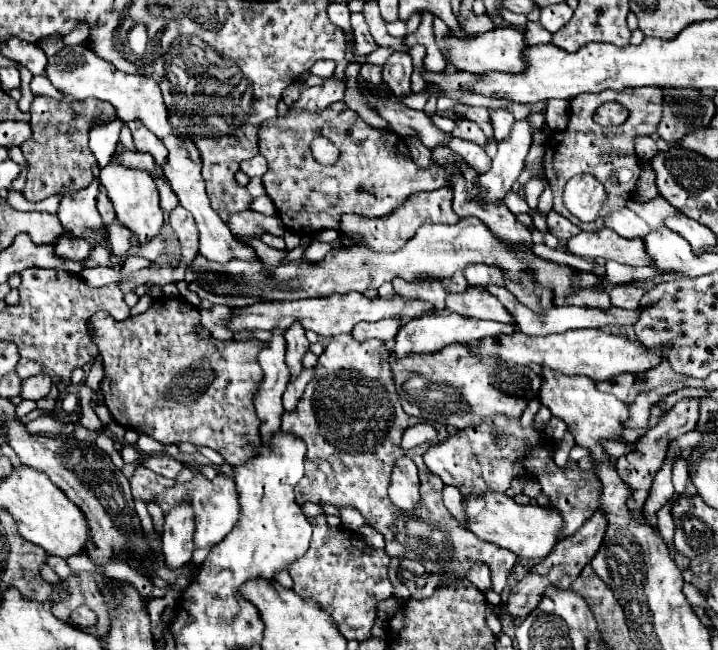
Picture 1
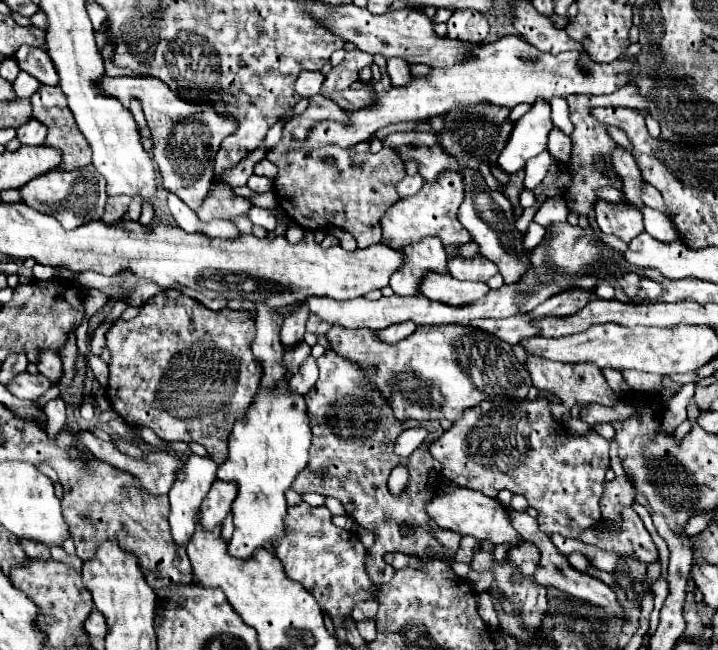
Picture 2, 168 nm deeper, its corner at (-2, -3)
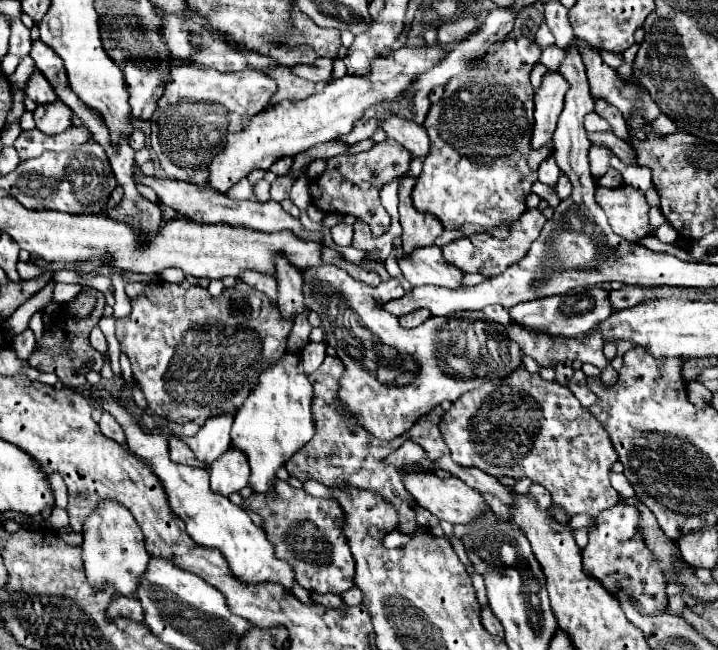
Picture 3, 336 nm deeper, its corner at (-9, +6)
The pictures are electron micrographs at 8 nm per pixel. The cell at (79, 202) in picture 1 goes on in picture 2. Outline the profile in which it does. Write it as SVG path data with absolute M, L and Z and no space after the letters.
M94 164L82 166L78 170L52 170L40 174L26 186L18 188L18 192L26 206L44 214L54 214L54 218L58 218L66 230L74 230L76 226L92 220L100 220L106 204L106 182L102 182L102 176L98 170L94 170Z

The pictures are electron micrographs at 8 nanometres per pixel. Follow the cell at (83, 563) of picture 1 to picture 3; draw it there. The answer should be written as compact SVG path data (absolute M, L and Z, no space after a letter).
M55 507L55 509L53 509L53 513L51 513L51 517L49 517L49 523L51 523L53 527L57 527L57 529L65 529L65 527L69 527L67 511L65 511L65 509Z

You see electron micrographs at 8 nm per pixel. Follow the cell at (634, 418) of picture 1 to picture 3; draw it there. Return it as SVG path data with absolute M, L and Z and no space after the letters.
M581 369L575 371L575 375L573 375L573 379L569 381L567 387L571 389L571 393L579 399L579 403L581 403L585 409L589 409L591 405L599 403L599 397L587 387L587 383L585 383L585 375L583 375Z

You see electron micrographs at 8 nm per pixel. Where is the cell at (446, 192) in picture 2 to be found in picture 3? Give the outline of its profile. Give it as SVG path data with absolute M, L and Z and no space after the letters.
M505 39L493 57L501 57L509 69L489 69L489 73L461 73L445 85L443 99L435 103L425 119L433 153L423 161L423 173L413 187L413 207L421 213L435 215L445 229L455 229L463 223L475 223L481 227L495 227L501 221L515 221L525 211L525 197L531 193L531 185L537 181L539 163L553 151L551 143L533 151L529 149L529 137L533 131L533 87L529 73L541 55L533 39Z

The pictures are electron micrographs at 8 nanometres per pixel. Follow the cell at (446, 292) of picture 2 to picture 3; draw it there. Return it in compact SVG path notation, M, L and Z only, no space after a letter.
M397 237L393 245L397 247L399 267L403 271L403 277L413 287L421 287L421 285L439 285L447 289L463 287L465 273L459 267L447 263L439 247L417 249L409 257L401 257L401 239Z

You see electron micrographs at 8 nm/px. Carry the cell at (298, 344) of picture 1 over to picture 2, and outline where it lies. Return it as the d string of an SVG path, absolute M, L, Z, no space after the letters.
M296 306L294 314L288 314L282 322L282 330L280 330L280 340L286 348L298 344L304 340L304 326L308 320L308 310L306 306Z

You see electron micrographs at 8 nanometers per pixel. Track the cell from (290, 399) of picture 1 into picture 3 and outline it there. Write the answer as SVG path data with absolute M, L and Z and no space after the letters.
M309 343L301 351L301 359L303 359L303 365L305 365L305 373L311 375L323 363L323 357L325 357L325 343Z

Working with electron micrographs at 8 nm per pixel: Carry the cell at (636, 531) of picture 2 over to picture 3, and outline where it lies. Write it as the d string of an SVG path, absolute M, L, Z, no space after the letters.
M621 503L611 509L605 509L605 513L599 513L595 525L589 527L589 543L583 549L583 565L585 573L597 577L609 593L625 591L637 601L637 607L643 613L655 613L663 611L667 605L667 583L661 573L667 565L659 561L647 547L643 531L639 527L639 519L641 513L633 505Z

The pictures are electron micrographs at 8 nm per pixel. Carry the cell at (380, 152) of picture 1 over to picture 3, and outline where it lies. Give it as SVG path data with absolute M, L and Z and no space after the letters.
M393 139L383 143L375 143L369 151L357 155L339 155L327 159L325 171L309 179L309 195L311 203L321 209L323 213L339 213L339 215L353 215L355 219L367 223L371 227L373 237L381 237L391 223L389 213L381 205L379 191L383 185L393 181L395 177L403 175L409 169L411 153Z

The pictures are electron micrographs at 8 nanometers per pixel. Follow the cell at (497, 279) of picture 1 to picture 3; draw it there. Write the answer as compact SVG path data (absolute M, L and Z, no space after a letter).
M527 209L513 225L511 225L511 233L507 239L497 239L491 237L487 233L475 233L467 239L459 239L453 241L443 249L443 257L445 261L457 265L459 269L465 269L465 273L483 273L483 275L499 275L503 273L509 265L517 263L521 257L525 257L525 253L529 251L529 245L539 237L543 225L545 225L545 215L539 209Z

